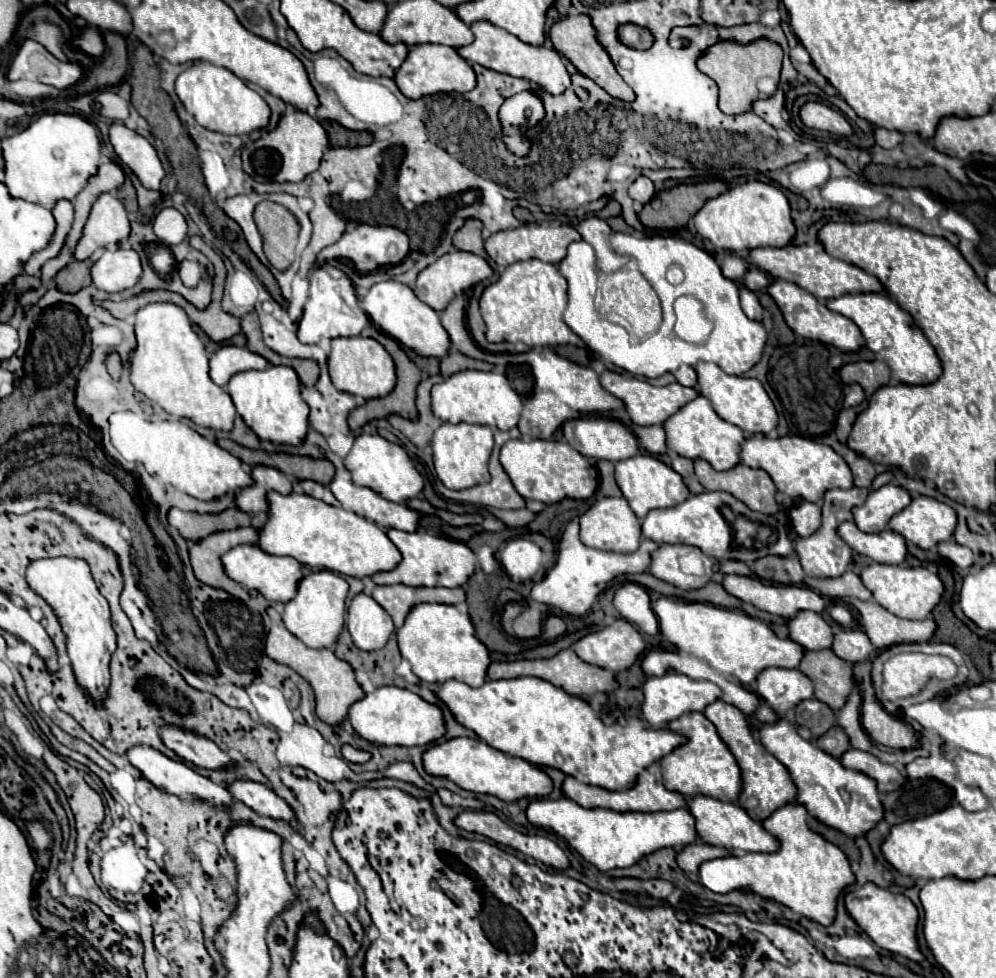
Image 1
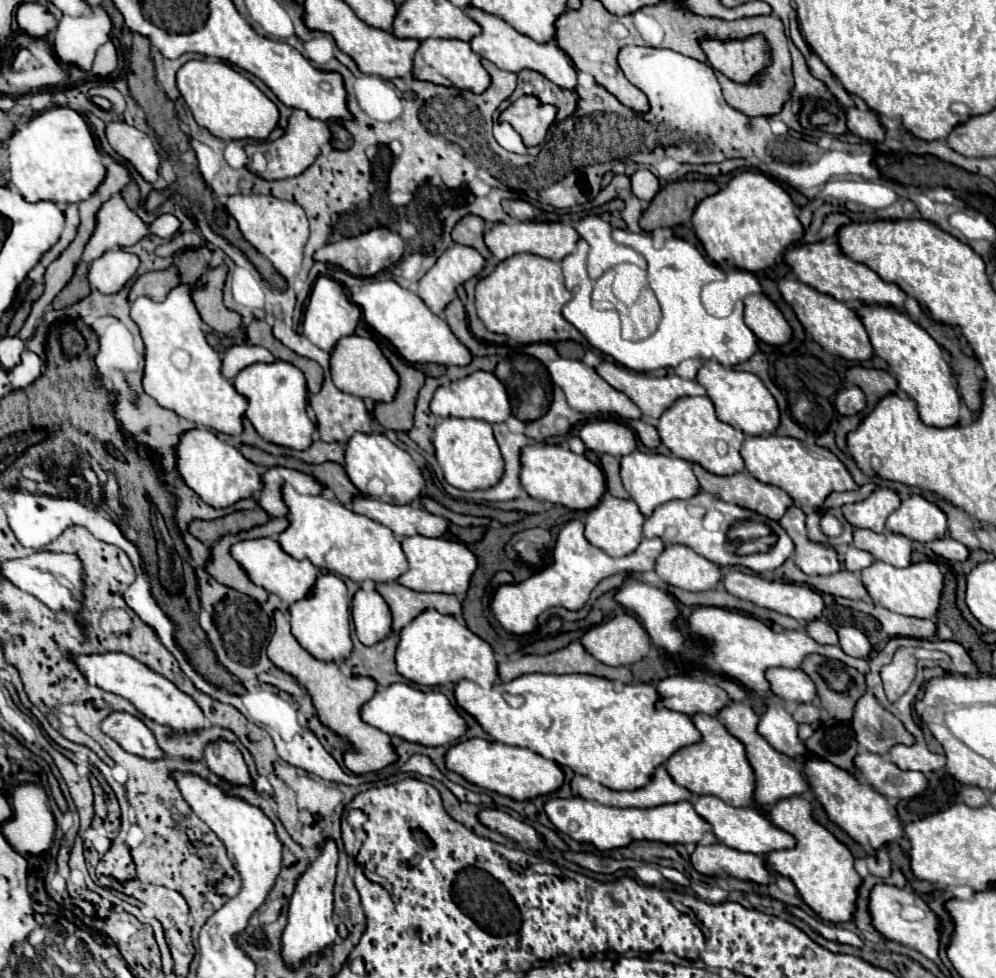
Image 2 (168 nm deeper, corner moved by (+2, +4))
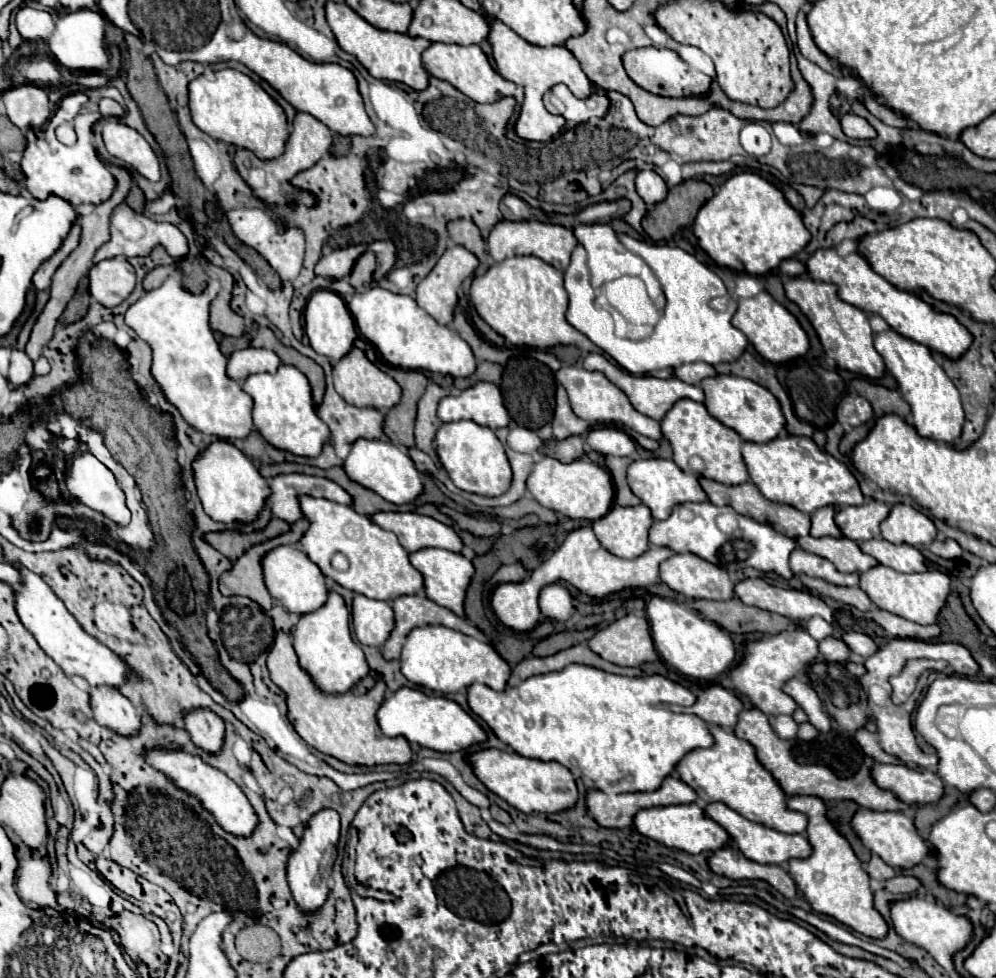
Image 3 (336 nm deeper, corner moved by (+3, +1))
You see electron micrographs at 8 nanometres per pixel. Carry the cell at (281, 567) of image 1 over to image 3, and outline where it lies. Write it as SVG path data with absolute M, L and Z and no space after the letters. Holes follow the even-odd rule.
M279 546L265 554L263 562L263 574L265 574L265 584L275 600L279 600L289 612L303 616L309 614L317 608L321 608L327 600L327 584L321 568L309 560L309 556L299 548L299 546Z

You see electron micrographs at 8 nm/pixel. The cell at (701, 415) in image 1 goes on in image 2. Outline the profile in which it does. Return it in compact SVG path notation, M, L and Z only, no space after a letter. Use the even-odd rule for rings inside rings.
M682 397L670 409L666 409L658 421L658 435L662 443L672 451L674 457L680 457L688 463L698 463L706 471L714 475L734 475L744 469L744 461L740 457L740 445L744 441L744 433L732 425L722 423L716 417L714 405L710 397ZM718 443L726 443L726 451L718 451Z

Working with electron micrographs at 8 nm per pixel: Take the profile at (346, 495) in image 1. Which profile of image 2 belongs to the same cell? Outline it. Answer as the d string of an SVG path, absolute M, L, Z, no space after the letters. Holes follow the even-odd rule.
M356 495L352 499L352 511L386 525L388 529L392 529L396 537L408 537L408 535L440 537L448 527L448 521L444 517L428 513L426 509L414 507L410 503L394 505L374 497Z

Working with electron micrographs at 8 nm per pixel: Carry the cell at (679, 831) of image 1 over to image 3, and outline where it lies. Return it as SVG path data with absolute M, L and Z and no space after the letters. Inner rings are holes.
M677 804L665 808L647 808L635 816L635 828L669 848L683 850L687 854L701 854L701 852L715 852L731 842L731 836L725 828L721 828L715 820L705 816L705 810L699 804Z

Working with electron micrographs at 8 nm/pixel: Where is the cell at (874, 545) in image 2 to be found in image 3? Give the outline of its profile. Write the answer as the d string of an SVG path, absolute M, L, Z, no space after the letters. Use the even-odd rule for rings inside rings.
M873 538L867 542L859 542L859 548L873 556L879 564L889 566L897 572L925 572L927 564L923 554L909 544L891 544L883 538Z

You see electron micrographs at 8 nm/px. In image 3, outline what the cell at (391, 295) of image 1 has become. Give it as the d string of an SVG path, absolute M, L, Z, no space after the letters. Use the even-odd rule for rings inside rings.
M375 286L363 294L353 294L347 306L355 318L359 332L379 350L383 360L391 366L405 370L439 372L453 378L471 376L477 368L477 360L469 344L455 330L437 324L411 296L399 296Z

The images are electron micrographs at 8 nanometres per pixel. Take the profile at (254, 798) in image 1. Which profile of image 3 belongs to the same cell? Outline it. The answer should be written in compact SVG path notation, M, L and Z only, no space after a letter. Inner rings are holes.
M195 708L183 714L185 730L191 734L193 742L201 746L205 752L217 754L223 744L225 724L223 720L209 708Z

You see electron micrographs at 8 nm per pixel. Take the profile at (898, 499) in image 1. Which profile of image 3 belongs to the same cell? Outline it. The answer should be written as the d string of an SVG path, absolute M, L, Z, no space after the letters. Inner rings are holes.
M867 500L861 506L843 506L835 514L835 524L849 540L863 542L879 536L879 524L887 518L889 508L883 502Z

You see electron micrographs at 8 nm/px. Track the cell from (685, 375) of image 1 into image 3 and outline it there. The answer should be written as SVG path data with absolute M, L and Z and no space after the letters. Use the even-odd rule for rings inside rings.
M691 362L691 364L683 364L675 370L675 376L687 384L699 384L705 376L717 376L715 368L711 364L705 362Z

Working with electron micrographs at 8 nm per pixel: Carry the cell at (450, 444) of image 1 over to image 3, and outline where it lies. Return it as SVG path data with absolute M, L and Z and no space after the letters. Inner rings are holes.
M471 420L447 422L437 430L435 442L439 460L457 488L481 496L501 496L509 490L511 466L505 456L503 444L491 428L475 424Z

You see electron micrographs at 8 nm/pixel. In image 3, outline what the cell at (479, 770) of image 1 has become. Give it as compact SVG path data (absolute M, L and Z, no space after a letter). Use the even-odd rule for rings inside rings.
M481 750L469 756L469 762L477 774L477 778L499 798L503 798L507 804L517 808L519 812L531 814L557 814L561 810L573 808L577 804L577 786L573 774L561 766L559 762L541 762L525 758L513 750Z

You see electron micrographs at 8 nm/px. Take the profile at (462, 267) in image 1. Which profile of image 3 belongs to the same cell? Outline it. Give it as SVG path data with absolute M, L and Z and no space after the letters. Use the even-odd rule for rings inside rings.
M461 246L447 248L447 250L443 252L443 256L439 258L439 262L435 264L435 268L427 274L427 278L417 284L417 296L415 296L417 304L419 304L425 312L429 312L439 324L447 326L447 324L453 320L453 310L455 310L457 302L459 302L457 292L459 292L459 288L461 288L461 282L463 282L467 276L473 274L473 270L477 268L477 264L479 264L479 260L477 260L469 250L465 250L465 248L461 248Z

